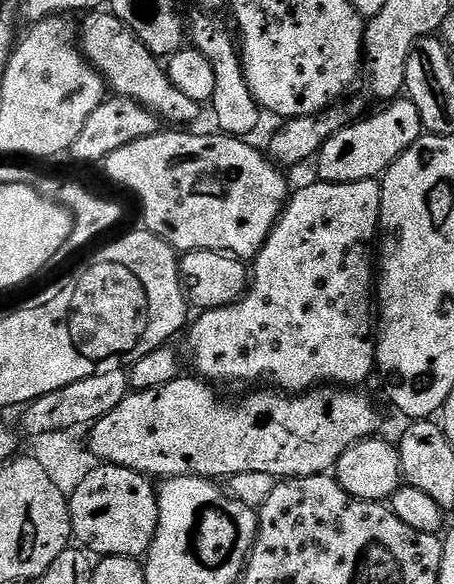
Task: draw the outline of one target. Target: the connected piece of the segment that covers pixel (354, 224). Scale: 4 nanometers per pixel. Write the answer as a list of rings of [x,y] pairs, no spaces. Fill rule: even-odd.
[[[361,180],[360,182],[348,182],[347,184],[327,184],[325,182],[313,182],[314,184],[306,184],[298,193],[291,195],[286,201],[285,208],[282,209],[282,215],[278,217],[278,220],[274,224],[274,228],[268,234],[268,238],[264,242],[264,246],[258,252],[257,256],[253,257],[252,260],[252,271],[248,276],[248,287],[242,298],[236,301],[234,304],[229,304],[223,308],[211,308],[203,311],[202,316],[198,321],[191,323],[188,328],[190,332],[190,352],[194,355],[194,368],[193,371],[197,373],[201,379],[207,382],[215,382],[219,380],[222,384],[250,384],[246,386],[254,386],[257,380],[271,380],[275,389],[281,390],[286,394],[301,394],[308,392],[312,388],[319,386],[362,386],[362,383],[370,376],[370,371],[373,373],[376,368],[376,316],[372,311],[372,297],[376,292],[376,241],[380,236],[380,221],[382,219],[382,185],[378,180]]]

